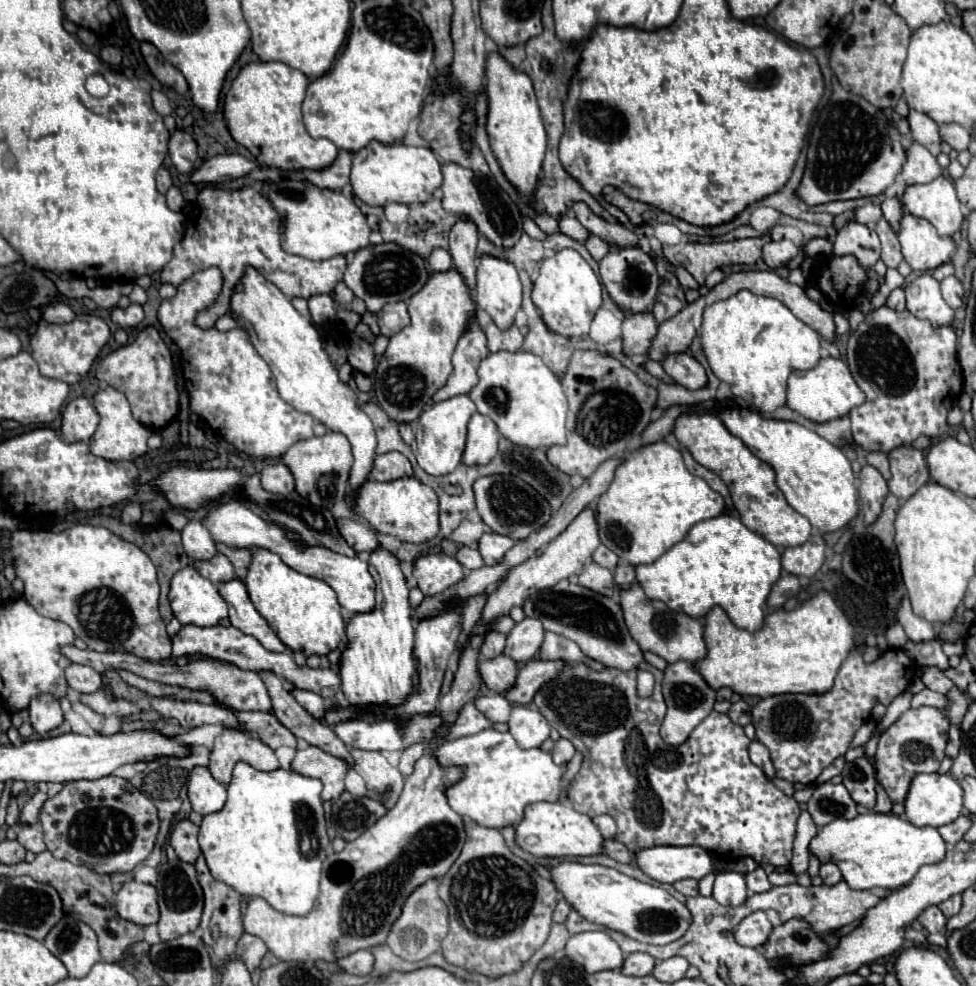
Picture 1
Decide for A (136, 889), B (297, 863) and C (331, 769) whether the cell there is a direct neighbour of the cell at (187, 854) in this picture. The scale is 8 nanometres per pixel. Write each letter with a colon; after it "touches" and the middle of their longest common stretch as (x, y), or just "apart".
A: apart
B: touches (198, 842)
C: apart

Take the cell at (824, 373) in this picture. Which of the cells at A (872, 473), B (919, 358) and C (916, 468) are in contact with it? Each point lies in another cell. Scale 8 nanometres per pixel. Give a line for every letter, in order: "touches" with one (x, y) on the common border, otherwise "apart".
A: apart
B: touches (858, 387)
C: apart

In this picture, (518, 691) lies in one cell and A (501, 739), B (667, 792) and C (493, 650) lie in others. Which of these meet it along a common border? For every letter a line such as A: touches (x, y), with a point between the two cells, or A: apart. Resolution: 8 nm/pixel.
A: apart
B: touches (546, 681)
C: apart

